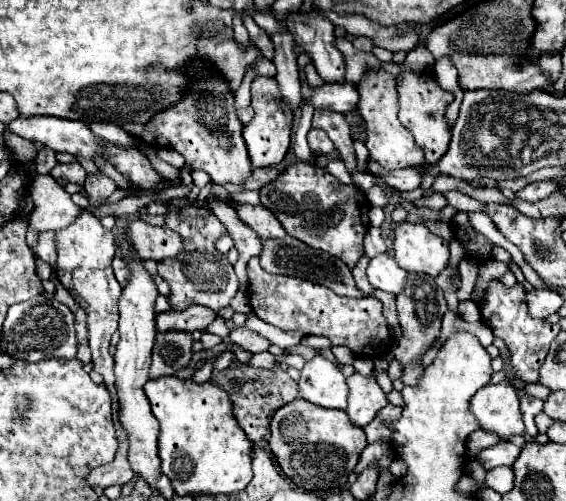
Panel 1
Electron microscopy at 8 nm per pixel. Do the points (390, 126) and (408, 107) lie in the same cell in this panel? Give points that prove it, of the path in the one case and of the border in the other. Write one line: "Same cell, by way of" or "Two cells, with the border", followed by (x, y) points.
Two cells, with the border (396, 79), (399, 93), (399, 120), (413, 135), (417, 146), (423, 150), (426, 161), (431, 166)

